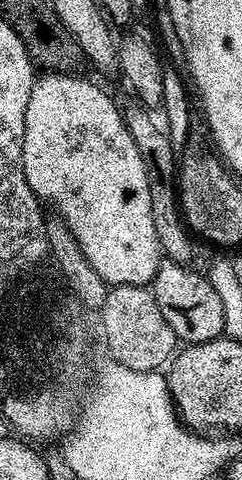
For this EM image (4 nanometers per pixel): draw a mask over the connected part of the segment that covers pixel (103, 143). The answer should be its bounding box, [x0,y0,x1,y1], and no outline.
[23,72,163,286]

